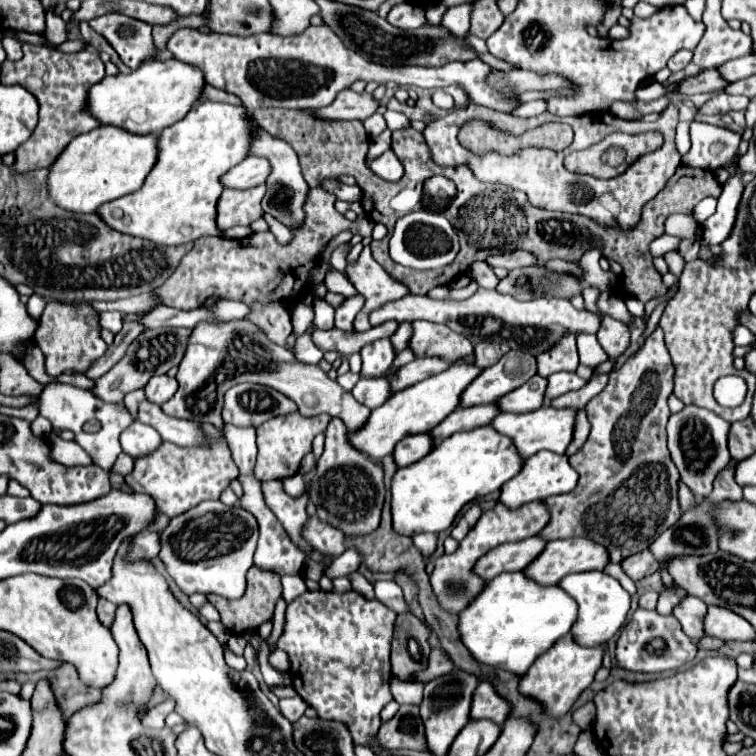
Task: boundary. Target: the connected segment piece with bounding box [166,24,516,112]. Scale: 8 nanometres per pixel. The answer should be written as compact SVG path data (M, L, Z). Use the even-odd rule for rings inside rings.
M320 24L320 26L308 26L302 34L298 36L272 36L272 34L252 34L252 36L234 36L234 34L218 34L218 32L200 32L196 28L180 28L176 30L168 42L166 42L166 50L172 52L174 58L188 62L192 66L200 66L200 70L204 70L204 78L210 86L226 90L234 96L238 96L242 100L242 104L252 110L252 108L324 108L328 106L328 102L332 102L332 98L336 98L336 94L340 90L350 88L356 80L366 80L366 82L394 82L400 86L418 86L418 88L446 88L446 86L460 86L464 88L464 92L470 96L470 102L474 104L482 104L494 110L502 110L502 112L510 112L516 108L516 104L508 102L508 96L498 94L494 88L490 88L486 84L486 76L490 66L484 64L482 60L474 58L470 62L452 62L440 68L424 68L424 66L380 66L374 62L368 62L364 58L360 58L358 52L348 50L340 38L336 38L336 34L332 34L332 30L328 30L328 26Z

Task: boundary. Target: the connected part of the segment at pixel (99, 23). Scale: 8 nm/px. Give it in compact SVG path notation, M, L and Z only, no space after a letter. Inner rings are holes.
M110 12L90 20L90 26L112 44L124 64L128 64L132 70L136 70L156 52L152 26L148 26L146 22L134 20L120 12Z

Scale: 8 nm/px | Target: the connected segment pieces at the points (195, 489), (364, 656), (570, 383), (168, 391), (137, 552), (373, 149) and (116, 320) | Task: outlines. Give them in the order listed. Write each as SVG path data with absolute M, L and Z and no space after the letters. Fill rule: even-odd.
M202 422L202 432L208 438L208 446L182 448L170 442L162 442L154 452L136 458L134 470L124 478L134 488L134 492L152 496L156 506L170 518L184 514L204 500L218 500L220 492L238 478L238 468L230 456L230 448L226 446L222 432L208 422Z
M306 590L304 594L300 594L298 598L294 598L290 604L288 604L288 610L286 610L286 626L284 626L284 634L280 636L278 640L278 648L284 650L288 656L290 656L290 678L292 678L292 686L296 688L296 692L318 712L320 718L324 720L340 720L348 726L352 738L356 744L360 746L368 746L372 742L372 738L376 736L378 728L380 728L380 710L392 700L392 692L390 692L390 642L392 642L392 636L394 636L394 628L396 628L396 612L386 608L384 604L380 604L378 600L366 600L362 594L358 592L344 592L344 594L338 594L338 592L324 592L324 590Z
M556 372L548 376L548 390L546 390L546 400L552 400L556 396L562 396L570 390L580 390L588 380L580 378L576 372Z
M156 376L148 382L148 386L144 388L146 390L146 398L150 402L156 402L156 404L164 404L166 400L170 400L176 390L178 390L178 380L176 378L170 378L170 376Z
M142 530L140 534L136 534L132 542L130 558L150 558L152 554L158 554L158 552L160 552L160 534Z
M384 130L380 136L372 138L372 142L370 142L370 150L368 150L366 160L370 162L370 160L374 160L374 158L382 156L388 148L390 148L390 130Z
M102 312L98 316L98 322L102 328L108 328L114 334L118 334L122 330L122 314L120 312Z

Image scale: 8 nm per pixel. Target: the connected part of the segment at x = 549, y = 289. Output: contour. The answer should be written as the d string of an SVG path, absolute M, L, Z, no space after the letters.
M528 266L512 270L504 280L500 280L496 290L512 294L520 300L532 300L536 296L570 298L582 292L582 282L572 282L572 278L556 278L556 272L544 270L542 266Z

